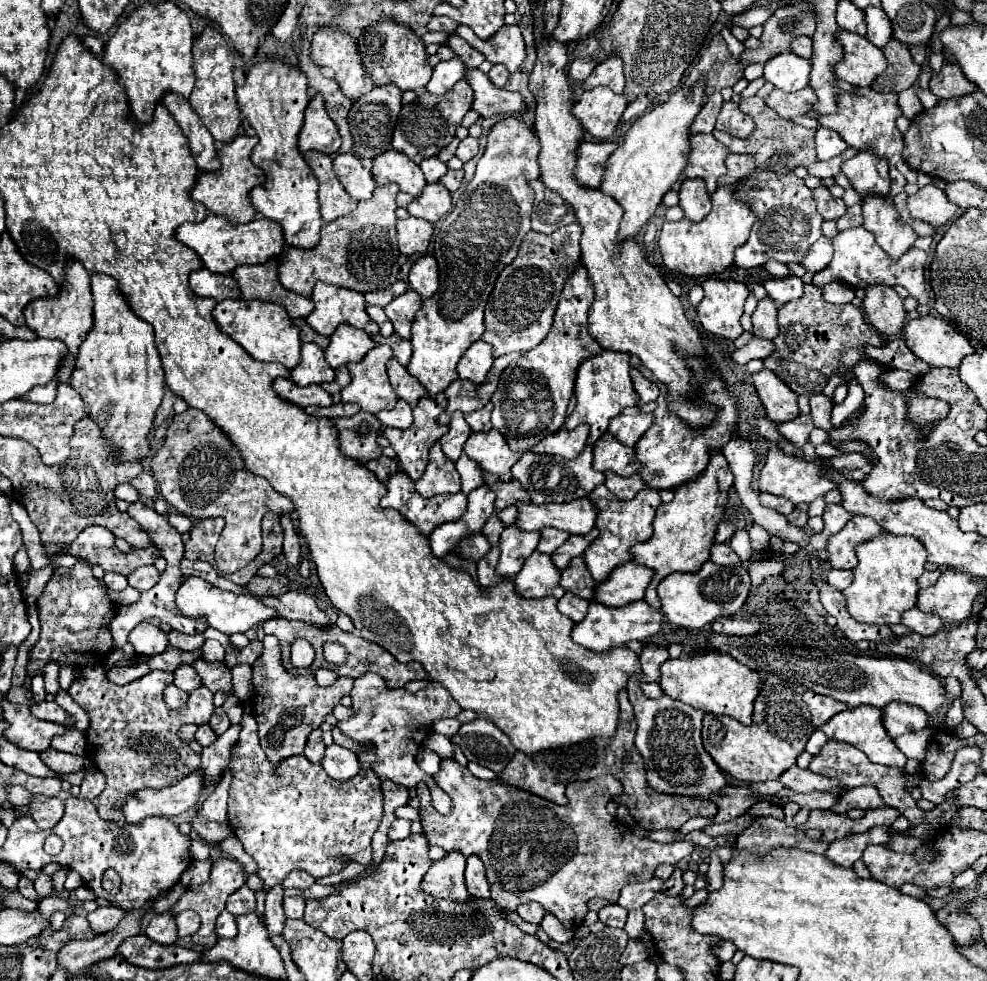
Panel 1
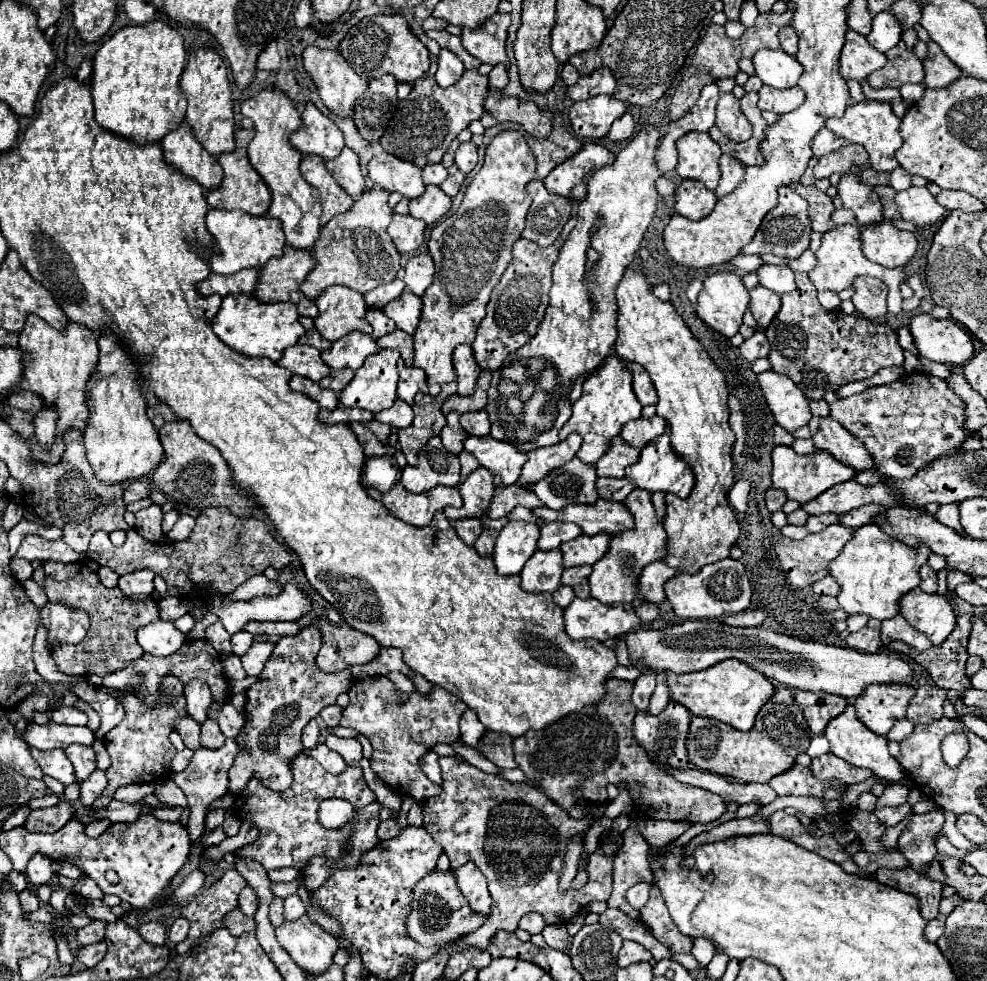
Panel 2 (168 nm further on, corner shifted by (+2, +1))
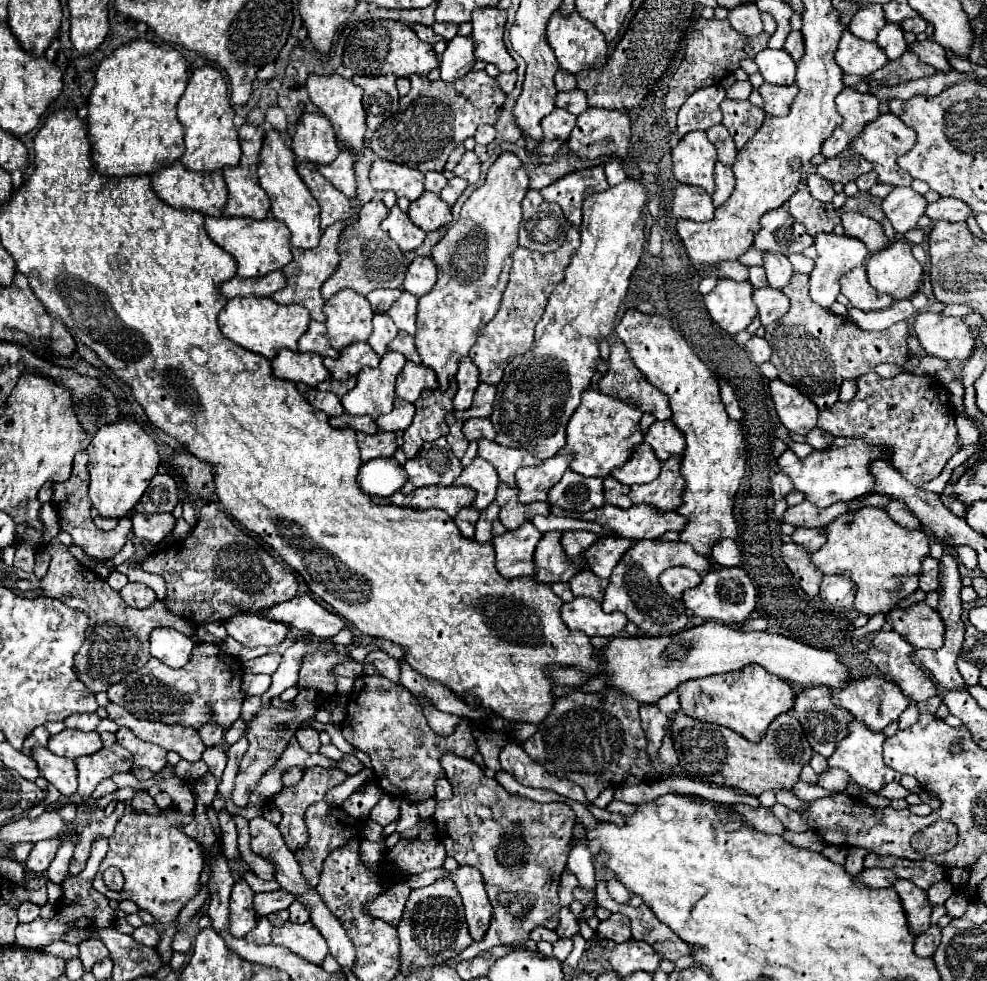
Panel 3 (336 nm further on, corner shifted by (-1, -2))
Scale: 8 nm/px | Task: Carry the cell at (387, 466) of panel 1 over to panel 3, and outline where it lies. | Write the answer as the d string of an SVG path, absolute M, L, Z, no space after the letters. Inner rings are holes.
M370 460L360 466L358 486L370 496L392 496L408 480L406 470L394 460Z

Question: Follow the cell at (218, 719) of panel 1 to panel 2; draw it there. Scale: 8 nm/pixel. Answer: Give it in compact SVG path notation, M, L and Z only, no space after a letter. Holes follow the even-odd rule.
M209 717L201 725L201 745L209 747L209 749L217 749L219 745L223 745L223 741L225 741L225 735L221 733L219 723L213 717Z

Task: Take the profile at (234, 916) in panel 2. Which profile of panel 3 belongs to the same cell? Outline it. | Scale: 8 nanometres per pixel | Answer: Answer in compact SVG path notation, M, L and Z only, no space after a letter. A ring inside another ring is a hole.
M258 918L258 926L254 928L254 932L246 934L244 938L256 944L270 944L270 932L272 932L272 924L268 922L268 918Z

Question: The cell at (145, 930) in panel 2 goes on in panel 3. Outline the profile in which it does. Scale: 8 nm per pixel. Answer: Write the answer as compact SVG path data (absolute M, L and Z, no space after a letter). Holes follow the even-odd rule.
M140 926L140 928L136 928L134 930L134 934L132 934L132 938L134 940L138 940L140 944L144 944L144 946L156 946L158 944L158 940L160 940L160 936L158 936L158 932L156 932L156 928L154 926Z

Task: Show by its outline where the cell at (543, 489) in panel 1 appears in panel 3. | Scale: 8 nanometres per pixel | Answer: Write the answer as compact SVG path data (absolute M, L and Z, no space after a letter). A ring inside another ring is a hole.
M568 470L550 490L550 504L558 504L566 512L588 512L602 508L602 504L606 504L602 480L578 476Z

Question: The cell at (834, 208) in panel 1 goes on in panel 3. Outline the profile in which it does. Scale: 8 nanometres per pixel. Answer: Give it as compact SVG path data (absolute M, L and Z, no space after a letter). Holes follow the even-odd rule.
M800 186L796 194L788 200L788 212L794 220L806 226L806 232L810 236L816 236L820 232L832 232L838 224L838 212L832 204L824 204L810 196L806 186Z

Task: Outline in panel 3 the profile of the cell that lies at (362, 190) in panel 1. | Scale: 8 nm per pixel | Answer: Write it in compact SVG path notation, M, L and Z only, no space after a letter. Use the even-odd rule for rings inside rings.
M342 150L338 158L326 166L318 166L320 174L348 198L356 196L356 176L354 176L354 156L350 150Z

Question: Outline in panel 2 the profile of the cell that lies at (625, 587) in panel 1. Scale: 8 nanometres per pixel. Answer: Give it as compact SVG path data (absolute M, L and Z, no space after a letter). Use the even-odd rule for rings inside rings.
M653 561L647 567L643 567L641 575L639 575L639 593L643 595L643 601L649 603L661 603L665 601L665 593L663 593L663 583L671 577L677 575L677 569L671 569L669 565L665 565L663 561Z

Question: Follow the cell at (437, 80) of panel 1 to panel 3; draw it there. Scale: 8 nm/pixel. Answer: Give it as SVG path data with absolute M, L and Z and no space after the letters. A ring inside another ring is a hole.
M456 36L454 40L448 42L448 48L442 54L442 62L440 62L442 80L450 82L466 76L472 70L474 62L476 56L474 56L472 36Z

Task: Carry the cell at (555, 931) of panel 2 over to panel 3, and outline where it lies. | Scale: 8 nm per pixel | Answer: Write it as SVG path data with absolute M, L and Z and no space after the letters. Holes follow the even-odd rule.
M560 938L556 944L554 944L554 956L562 962L568 954L572 952L572 940L570 938Z

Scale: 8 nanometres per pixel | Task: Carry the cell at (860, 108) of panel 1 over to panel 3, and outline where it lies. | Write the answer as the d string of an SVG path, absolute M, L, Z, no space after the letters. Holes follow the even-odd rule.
M888 112L888 114L878 116L874 122L870 122L864 128L864 132L854 140L854 144L850 144L850 146L854 148L854 152L864 156L868 162L872 162L872 170L878 176L878 184L910 186L912 184L912 176L898 166L898 158L904 156L914 146L914 142L916 142L916 132L912 128L908 128L898 116Z

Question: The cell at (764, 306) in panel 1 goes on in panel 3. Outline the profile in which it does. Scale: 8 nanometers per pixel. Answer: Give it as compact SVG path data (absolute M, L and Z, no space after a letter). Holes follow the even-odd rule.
M770 286L754 290L754 304L758 308L762 326L768 326L774 320L782 318L786 314L786 310L790 308L790 300L780 290L774 290Z

